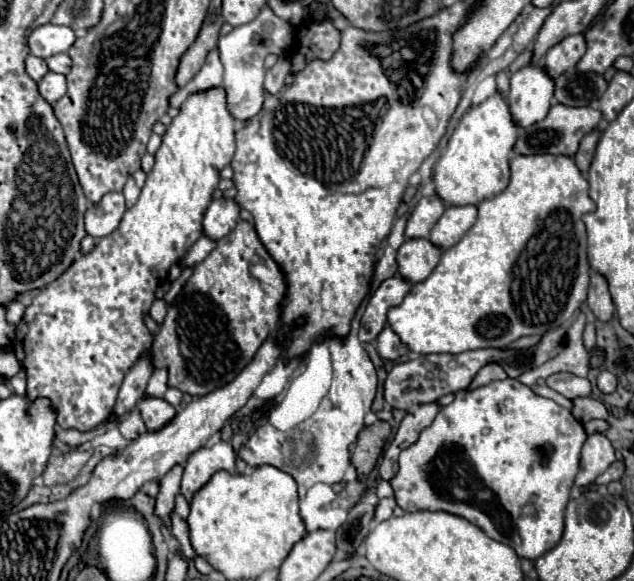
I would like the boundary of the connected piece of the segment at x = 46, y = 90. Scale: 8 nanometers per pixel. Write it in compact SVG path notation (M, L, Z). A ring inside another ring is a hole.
M49 71L41 81L39 81L39 93L49 101L49 103L55 103L59 101L67 91L67 81L65 81L65 75L61 73L53 73Z

